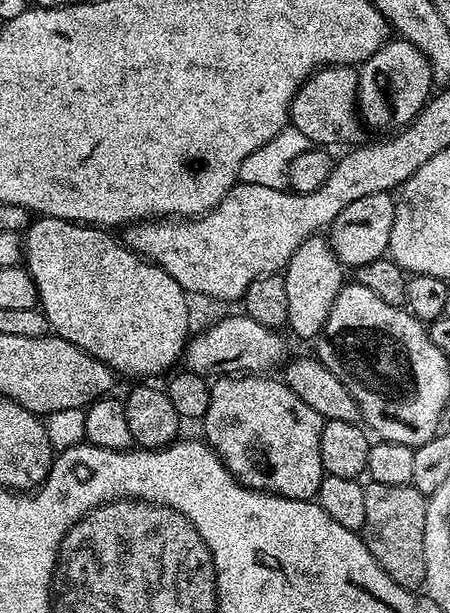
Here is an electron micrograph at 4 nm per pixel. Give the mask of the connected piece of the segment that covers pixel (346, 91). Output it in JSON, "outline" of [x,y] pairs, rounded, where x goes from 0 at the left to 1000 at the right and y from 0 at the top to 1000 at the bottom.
{"outline":[[[731,106],[702,114],[653,155],[644,204],[660,209],[702,240],[740,240],[753,230],[798,232],[800,210],[804,212],[791,162],[798,127],[798,117],[780,106]]]}

